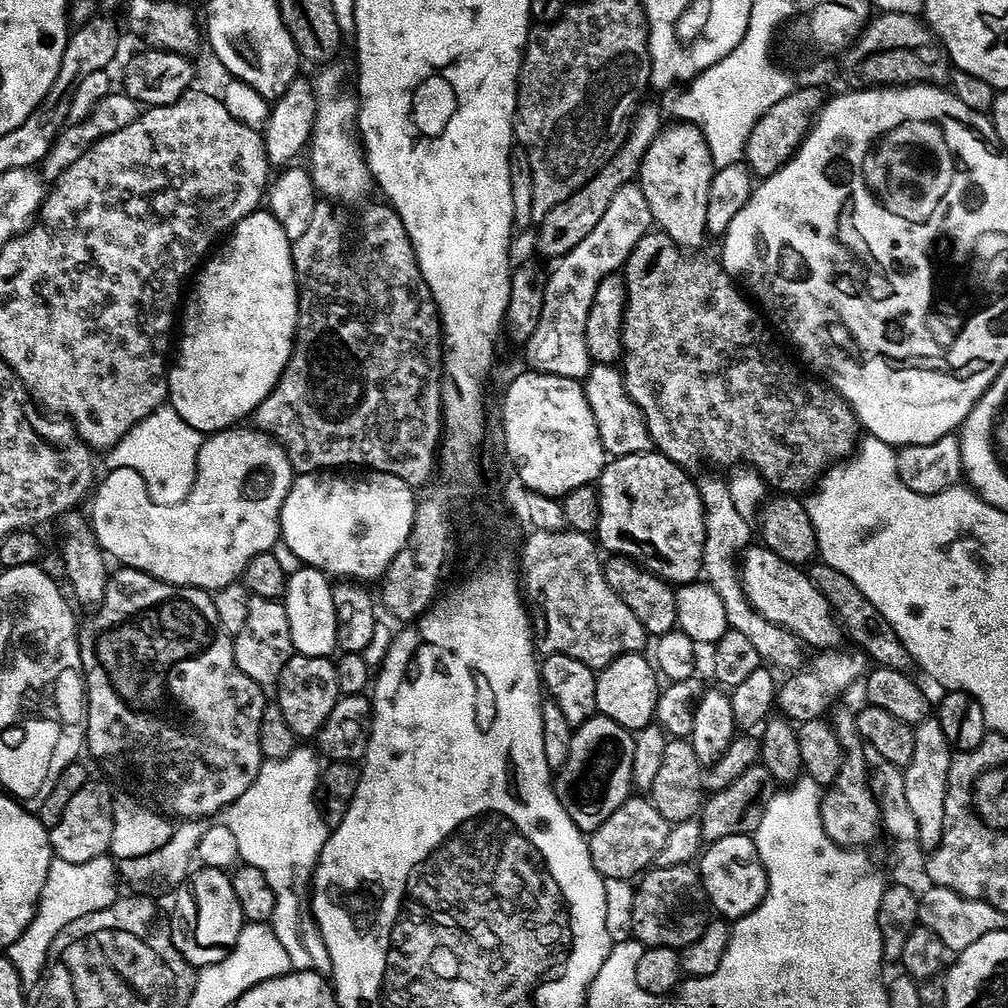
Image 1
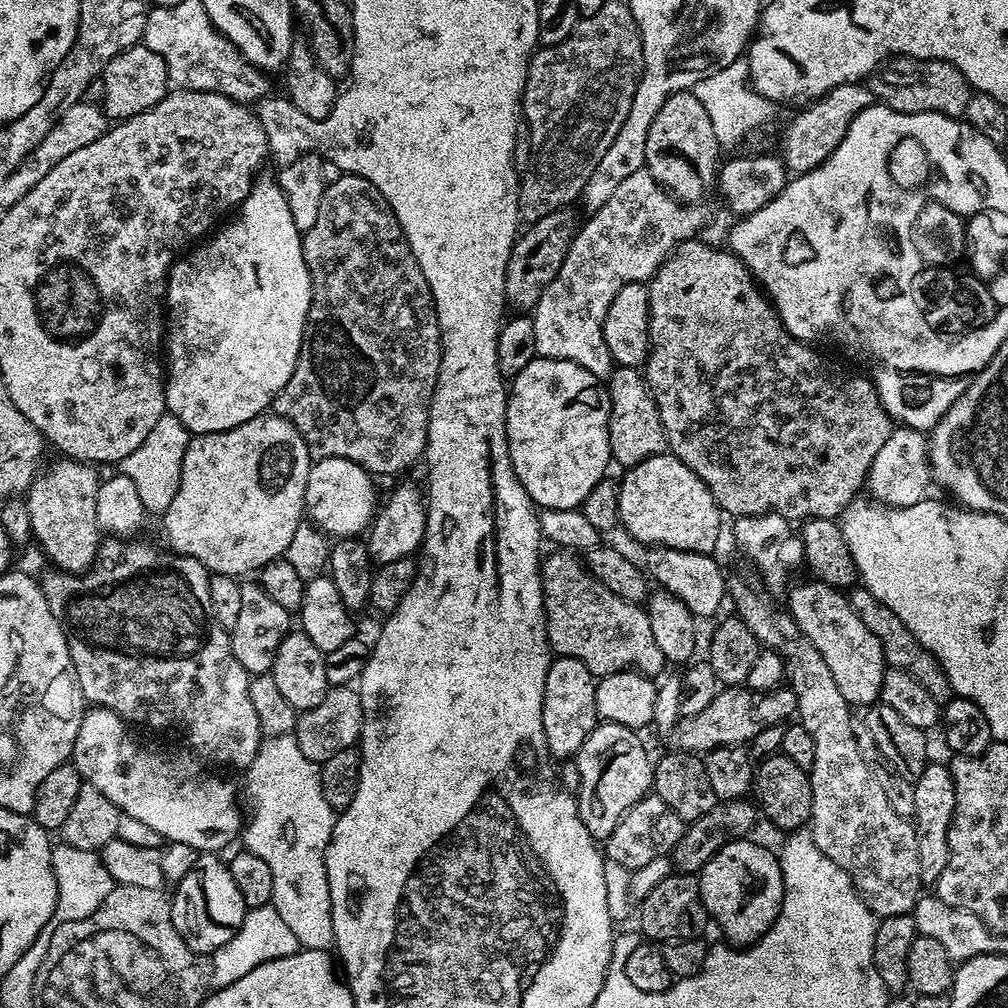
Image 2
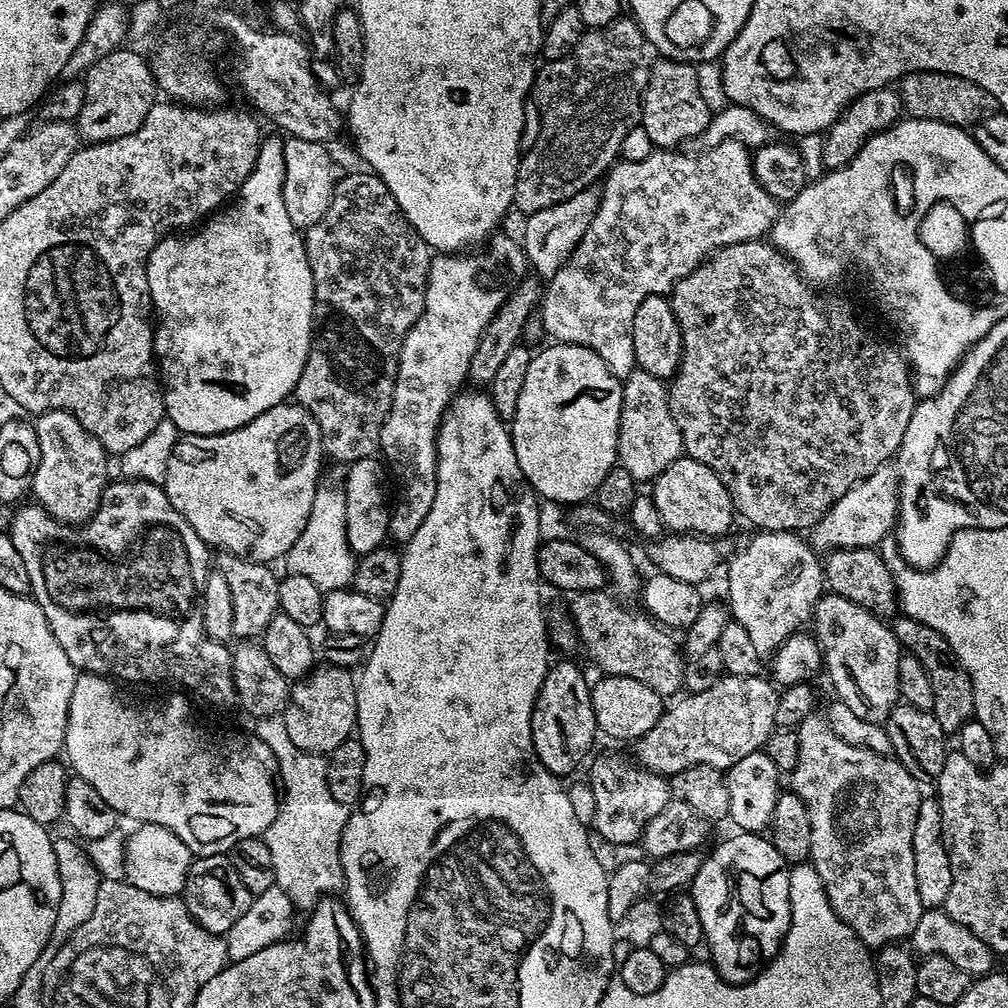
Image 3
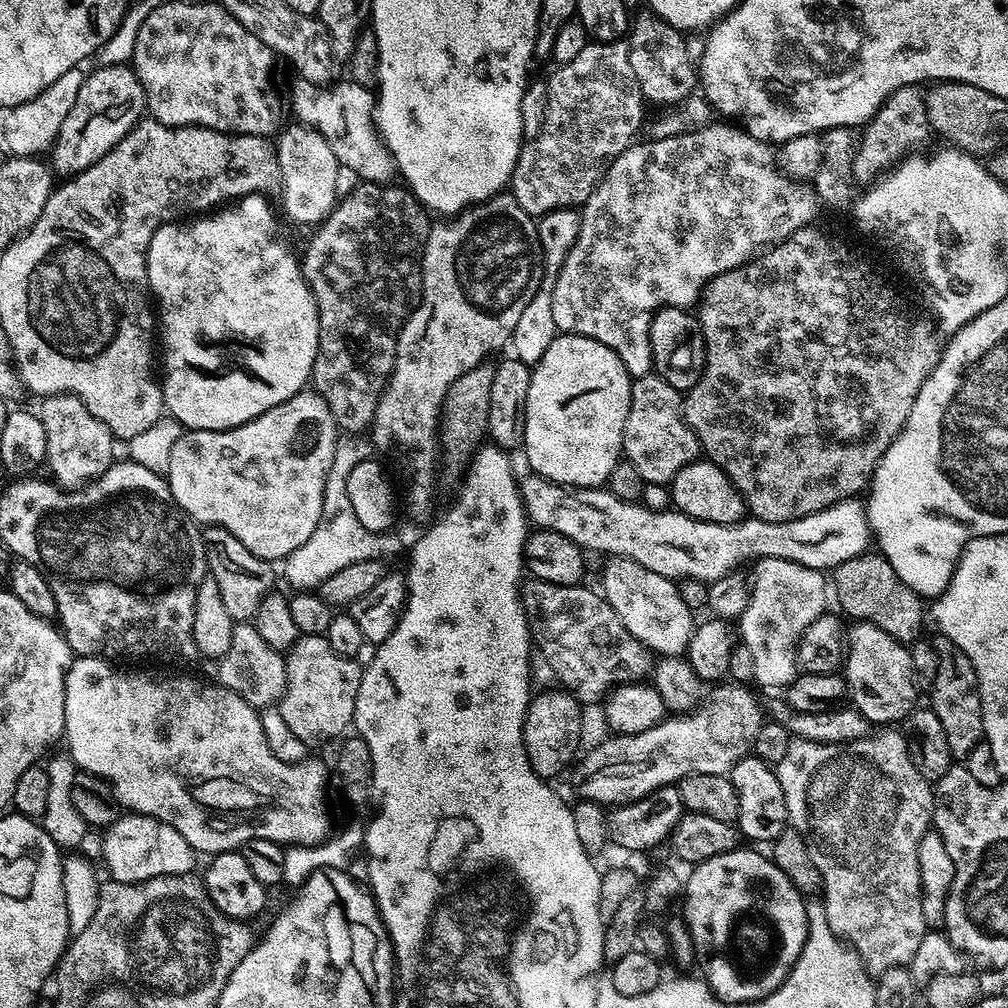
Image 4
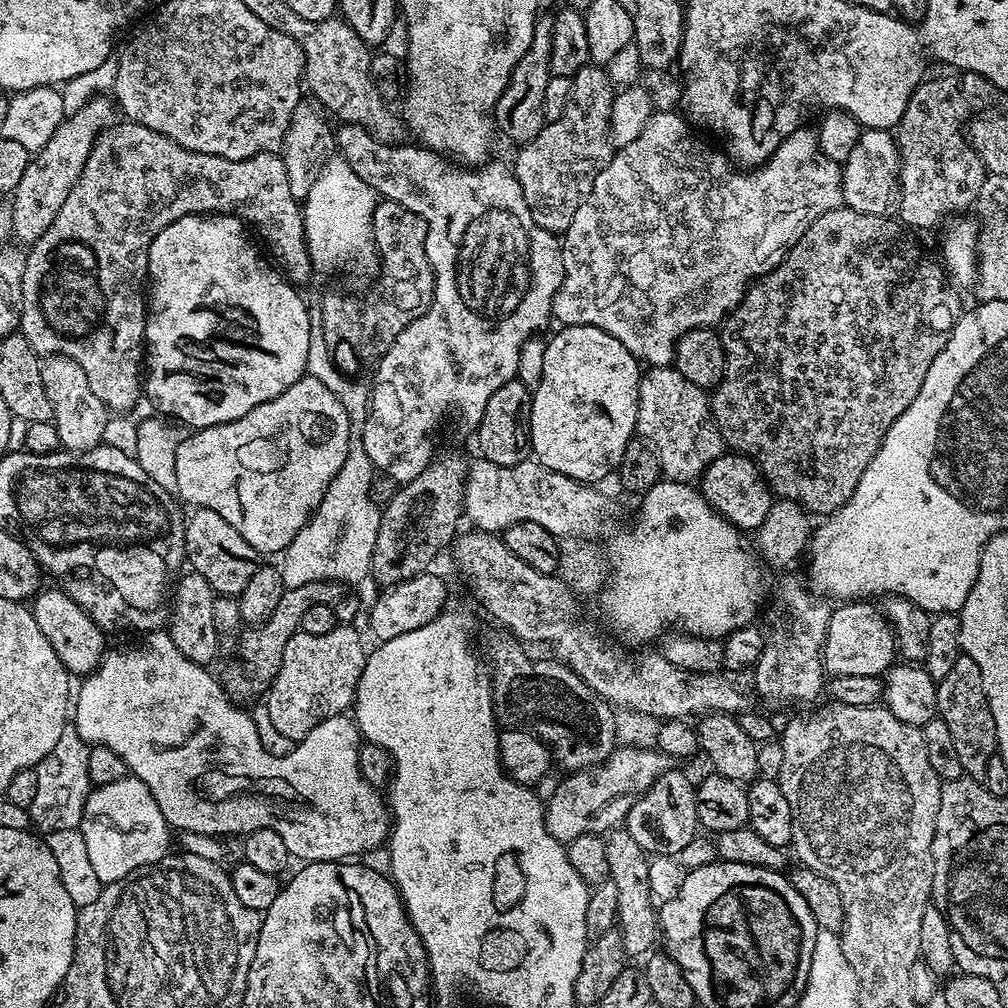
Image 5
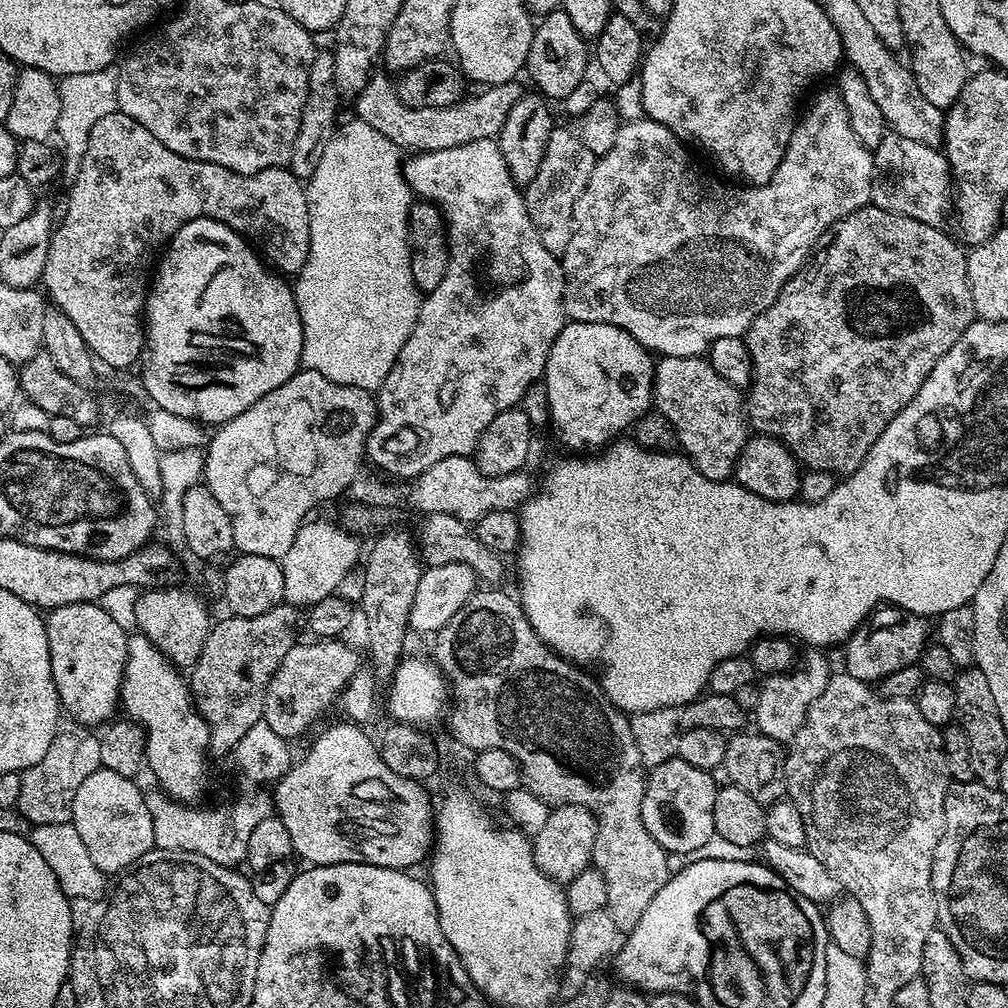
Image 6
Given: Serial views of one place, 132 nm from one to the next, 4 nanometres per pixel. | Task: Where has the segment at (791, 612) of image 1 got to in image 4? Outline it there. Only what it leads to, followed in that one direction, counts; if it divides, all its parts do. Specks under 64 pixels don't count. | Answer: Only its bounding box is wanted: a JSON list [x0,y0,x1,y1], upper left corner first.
[842,622,918,725]

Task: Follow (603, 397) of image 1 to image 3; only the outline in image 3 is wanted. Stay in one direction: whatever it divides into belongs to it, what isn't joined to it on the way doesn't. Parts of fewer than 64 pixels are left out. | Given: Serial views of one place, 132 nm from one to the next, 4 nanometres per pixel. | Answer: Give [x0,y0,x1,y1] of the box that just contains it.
[616,370,685,482]

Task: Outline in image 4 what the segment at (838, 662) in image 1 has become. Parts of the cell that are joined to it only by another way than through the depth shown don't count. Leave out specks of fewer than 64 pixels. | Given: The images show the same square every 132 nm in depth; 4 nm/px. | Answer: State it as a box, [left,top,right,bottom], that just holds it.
[576,686,766,806]

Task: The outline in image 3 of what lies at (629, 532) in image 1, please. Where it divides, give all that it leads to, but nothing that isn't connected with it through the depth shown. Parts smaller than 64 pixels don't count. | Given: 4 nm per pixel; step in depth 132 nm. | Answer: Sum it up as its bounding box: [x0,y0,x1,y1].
[650,454,734,538]

